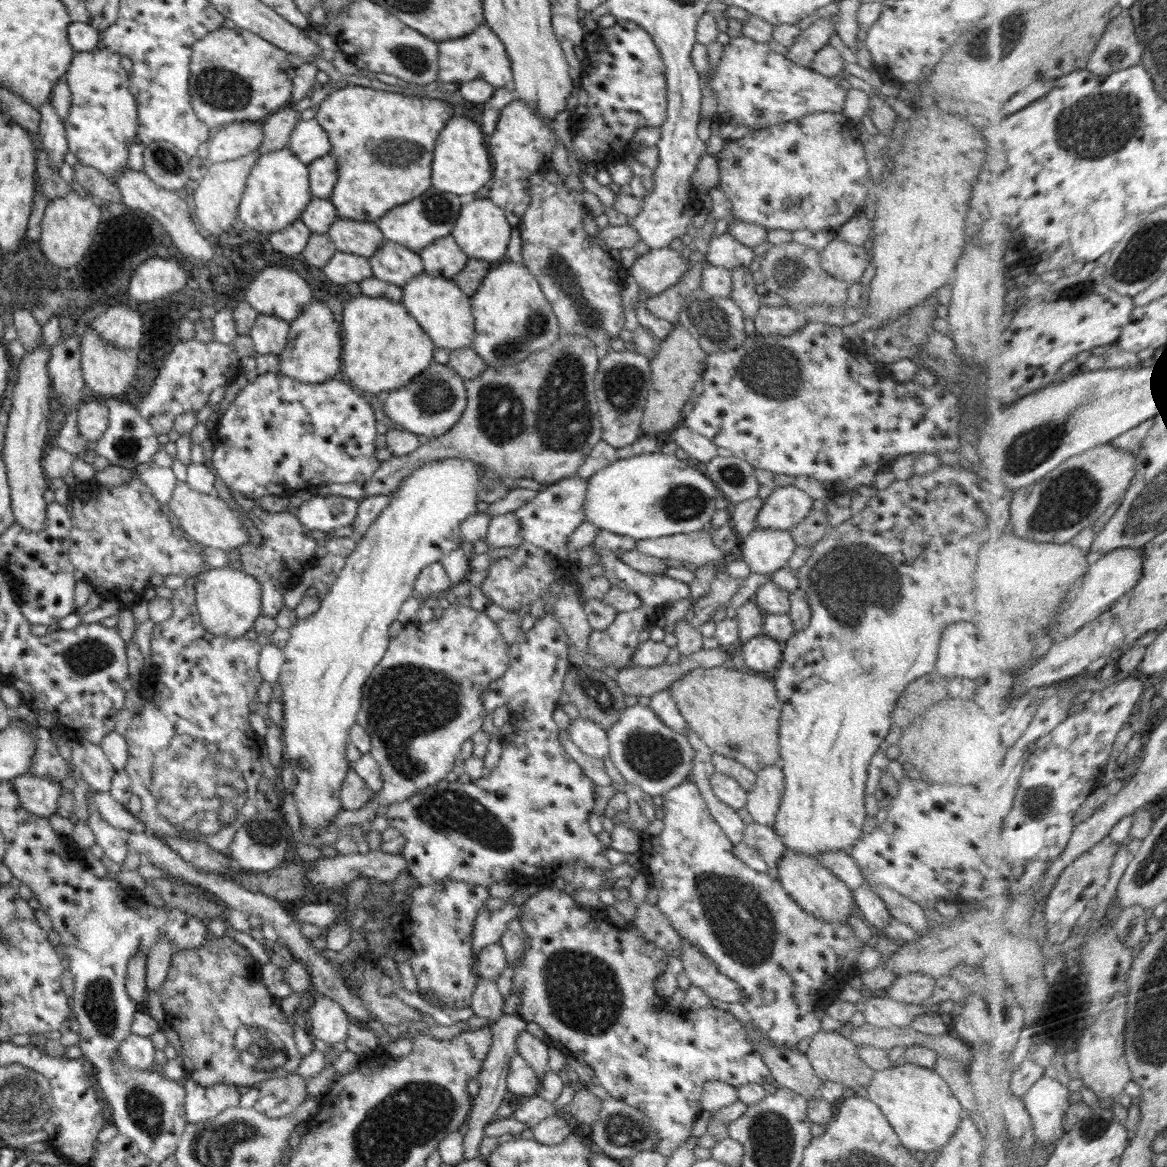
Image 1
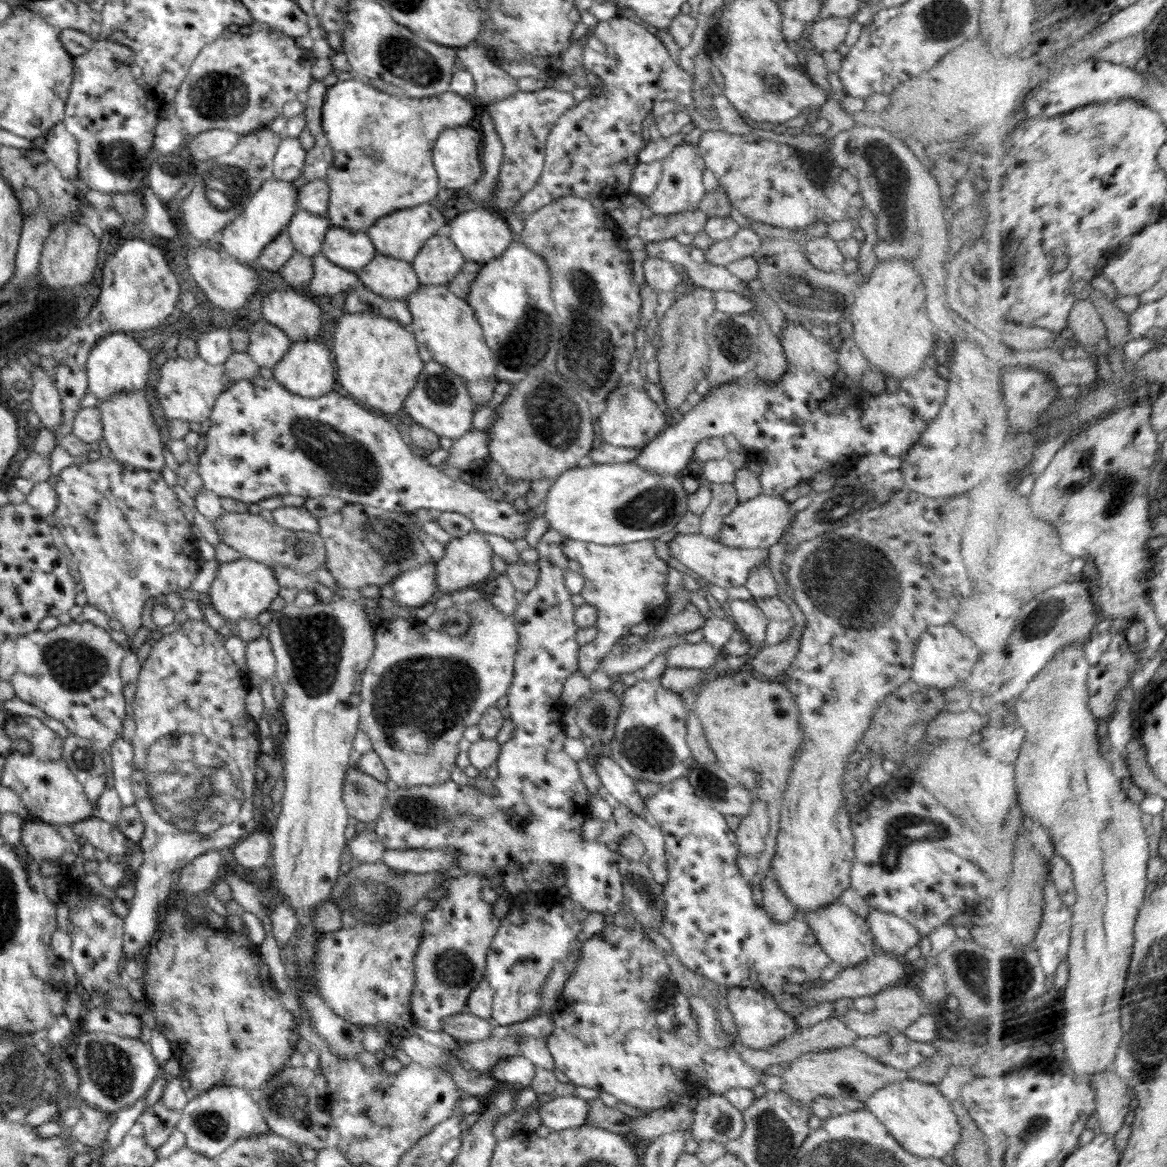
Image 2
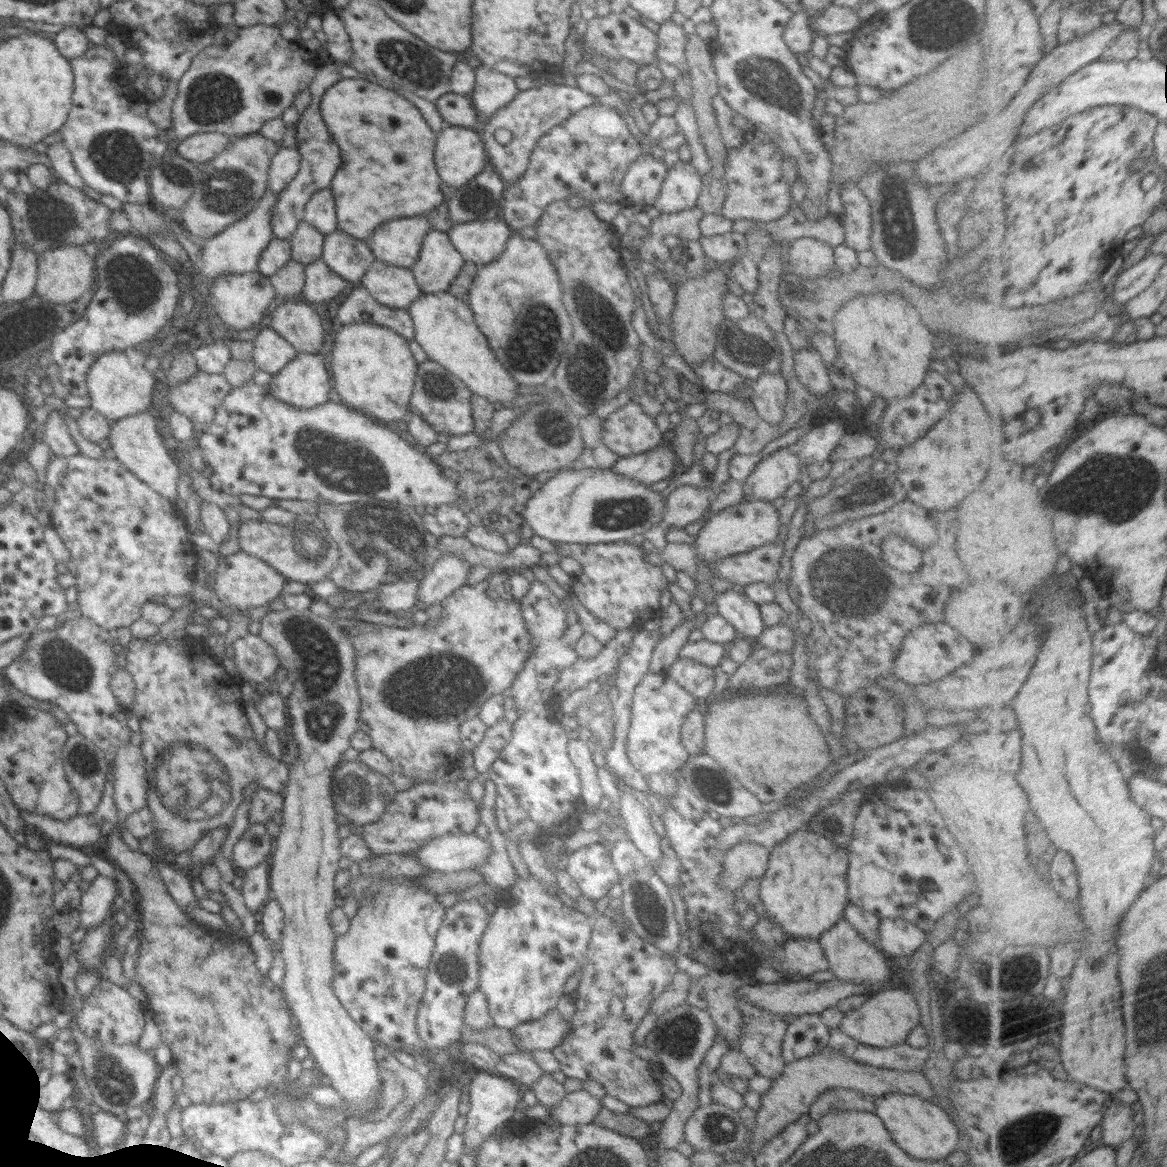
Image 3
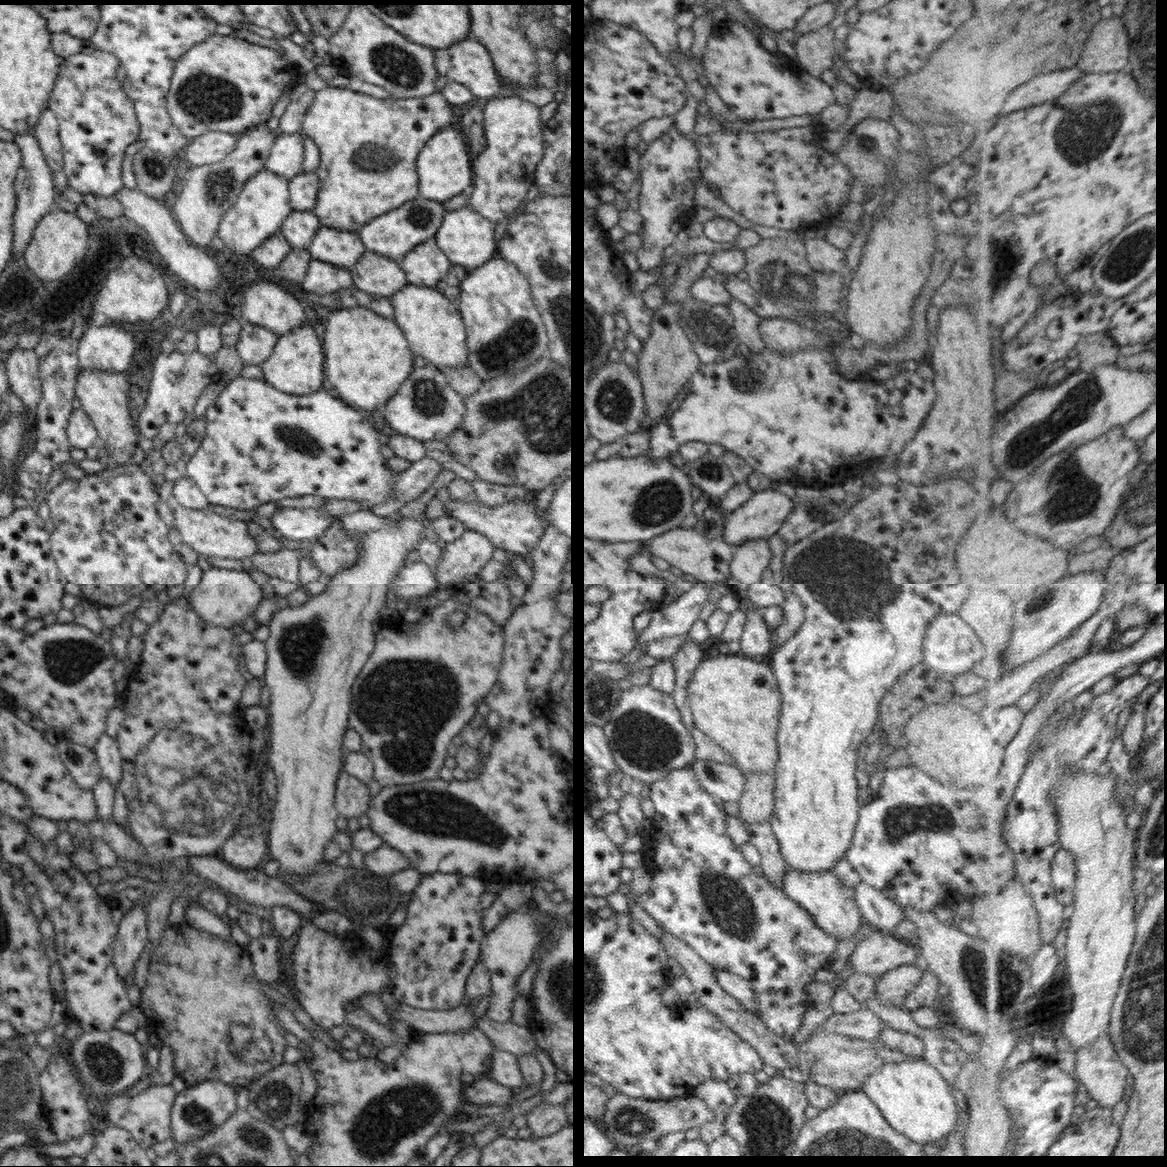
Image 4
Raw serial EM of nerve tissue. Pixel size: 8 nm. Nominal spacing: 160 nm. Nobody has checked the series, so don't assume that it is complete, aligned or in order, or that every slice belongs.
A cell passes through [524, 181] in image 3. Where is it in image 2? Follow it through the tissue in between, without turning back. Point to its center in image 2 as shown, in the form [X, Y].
[591, 152]

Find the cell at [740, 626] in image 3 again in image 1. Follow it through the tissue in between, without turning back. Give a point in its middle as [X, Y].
[761, 654]

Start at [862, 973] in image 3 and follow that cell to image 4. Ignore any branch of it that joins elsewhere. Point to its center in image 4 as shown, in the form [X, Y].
[832, 906]

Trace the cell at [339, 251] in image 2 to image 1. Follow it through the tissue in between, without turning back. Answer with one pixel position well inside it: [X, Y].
[364, 239]

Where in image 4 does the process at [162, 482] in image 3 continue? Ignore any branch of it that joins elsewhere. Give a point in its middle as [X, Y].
[104, 396]

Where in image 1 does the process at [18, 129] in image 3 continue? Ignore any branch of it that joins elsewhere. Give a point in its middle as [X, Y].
[17, 31]

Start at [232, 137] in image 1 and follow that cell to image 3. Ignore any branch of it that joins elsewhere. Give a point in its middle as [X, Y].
[202, 148]

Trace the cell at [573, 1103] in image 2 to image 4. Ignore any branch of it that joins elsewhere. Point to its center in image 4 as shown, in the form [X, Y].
[544, 1120]

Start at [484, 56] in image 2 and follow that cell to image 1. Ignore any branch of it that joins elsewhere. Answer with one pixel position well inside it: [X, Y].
[481, 55]

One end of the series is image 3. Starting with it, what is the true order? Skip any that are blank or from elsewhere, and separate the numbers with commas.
3, 2, 4, 1

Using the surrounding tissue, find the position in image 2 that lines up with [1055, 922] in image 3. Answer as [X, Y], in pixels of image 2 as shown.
[1055, 922]

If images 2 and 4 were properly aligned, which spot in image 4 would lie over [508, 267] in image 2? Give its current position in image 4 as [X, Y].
[495, 272]

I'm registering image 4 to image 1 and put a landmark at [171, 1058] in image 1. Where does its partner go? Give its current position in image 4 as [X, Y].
[160, 1057]

